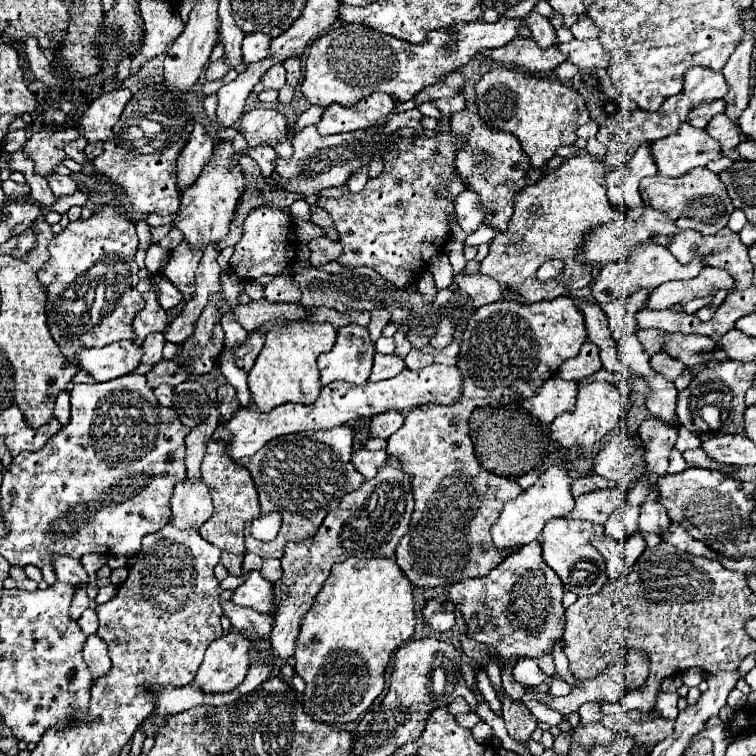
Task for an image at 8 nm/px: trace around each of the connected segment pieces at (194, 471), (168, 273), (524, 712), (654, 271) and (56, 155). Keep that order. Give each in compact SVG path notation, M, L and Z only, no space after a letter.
M212 407L212 413L208 419L200 425L196 425L190 435L186 437L186 471L188 477L200 477L200 461L204 459L206 445L214 433L214 429L220 423L220 413L216 407Z
M182 241L176 249L170 251L170 255L172 257L166 269L162 271L162 275L168 277L169 281L173 281L173 285L182 294L192 295L194 293L194 271L198 267L202 253L192 253L192 249L188 249L188 243Z
M502 695L502 717L506 721L506 729L510 737L524 743L530 739L534 729L538 727L538 719L520 699L512 699L510 695Z
M640 243L636 245L630 261L626 263L606 263L598 277L594 279L594 285L592 285L592 293L596 297L598 303L608 303L608 301L614 301L614 299L624 299L628 295L632 295L634 291L638 291L640 287L642 289L654 289L666 281L674 281L674 279L692 279L700 273L700 269L704 267L704 259L702 257L696 257L692 259L690 263L682 265L674 255L670 255L666 251L666 247L658 245L658 243Z
M74 127L62 131L38 131L24 143L22 153L34 161L34 171L38 175L48 175L60 165L64 155L64 145L78 137Z

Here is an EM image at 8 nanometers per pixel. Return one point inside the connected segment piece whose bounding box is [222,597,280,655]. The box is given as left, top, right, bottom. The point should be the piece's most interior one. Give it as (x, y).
(257, 627)

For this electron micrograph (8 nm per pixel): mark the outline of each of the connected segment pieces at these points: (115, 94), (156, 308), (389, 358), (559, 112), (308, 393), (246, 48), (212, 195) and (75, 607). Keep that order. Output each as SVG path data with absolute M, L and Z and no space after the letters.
M120 87L120 89L114 89L110 93L100 95L98 99L94 99L90 109L80 119L80 129L82 129L82 135L88 139L88 143L108 141L114 137L112 127L120 119L130 97L132 97L132 93L124 87Z
M154 285L148 293L142 295L144 301L146 301L146 307L136 313L134 321L132 321L132 331L134 331L134 343L140 347L146 339L146 335L154 333L154 331L164 331L166 327L166 311L160 307L160 303L156 301L156 291L154 291Z
M374 355L374 365L372 365L372 375L368 381L384 381L394 375L398 375L404 369L404 361L398 355Z
M492 69L476 83L476 107L486 125L494 131L514 133L534 169L542 169L560 145L574 145L576 129L590 119L584 99L558 79L540 79L516 69Z
M296 321L286 327L274 325L266 333L264 349L260 351L252 371L248 373L252 403L266 413L284 403L312 405L322 389L316 359L320 353L332 349L334 343L336 343L336 329L330 323Z
M262 33L246 35L244 41L242 41L242 57L244 57L244 63L254 63L254 61L264 59L266 57L266 51L268 51L268 41L270 41L270 37L268 35L262 35Z
M222 141L214 149L212 159L206 163L204 173L200 173L200 179L182 191L182 205L176 213L174 227L178 227L184 233L186 241L190 243L192 249L204 251L208 245L222 241L230 231L228 225L234 217L236 203L244 191L244 177L242 177L240 167L236 167L234 171L226 169L232 153L234 153L234 149L232 149L230 141Z
M86 585L76 587L74 601L72 601L72 619L80 619L80 615L88 609L88 595L86 595Z

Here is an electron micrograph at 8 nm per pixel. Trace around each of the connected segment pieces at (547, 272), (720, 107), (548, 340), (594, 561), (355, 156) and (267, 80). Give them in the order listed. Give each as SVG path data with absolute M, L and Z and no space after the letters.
M548 259L540 269L538 269L538 279L540 281L548 281L548 279L552 279L552 277L556 277L558 273L560 273L560 261L556 261L556 259Z
M716 99L716 101L702 101L698 103L690 113L688 113L688 123L692 127L706 127L706 123L712 119L712 115L716 113L724 113L724 101Z
M560 295L552 301L542 301L542 303L536 303L536 305L520 305L518 301L496 301L496 303L490 303L490 305L484 305L480 307L468 321L468 327L462 335L462 343L460 343L460 355L458 355L458 367L460 371L464 373L464 397L460 397L460 401L456 401L456 405L420 405L416 409L412 409L408 415L406 415L406 421L402 425L400 431L396 431L390 439L388 439L388 447L386 447L386 453L396 457L402 465L402 473L408 475L412 479L412 493L414 493L414 499L416 499L416 507L414 507L414 513L412 513L412 521L410 521L410 531L400 539L398 547L396 547L396 563L400 565L400 569L404 571L404 575L410 579L412 585L416 587L446 587L446 585L452 585L452 583L458 583L462 581L464 577L482 577L486 575L490 569L494 569L500 561L504 561L506 555L500 555L500 549L494 545L492 541L492 535L490 535L490 529L492 525L496 523L496 519L500 517L500 511L504 507L506 501L512 501L516 499L520 493L522 493L522 487L518 485L518 477L522 477L524 473L528 473L530 469L536 467L536 463L528 461L528 457L518 457L518 455L526 455L528 449L526 449L526 441L522 439L506 439L506 451L490 451L490 459L486 455L478 455L478 451L474 453L474 445L472 445L472 439L470 439L470 415L478 409L478 407L484 407L484 405L504 405L504 403L514 403L514 401L524 401L528 397L532 397L536 393L536 389L546 381L550 379L552 375L556 375L558 367L566 361L566 359L572 359L580 353L580 347L586 343L588 339L588 333L586 333L586 325L584 325L584 315L582 311L576 307L576 301L572 297L566 297L566 295Z
M550 519L540 533L542 557L550 569L558 573L564 587L576 595L592 595L606 583L606 569L604 559L598 549L590 543L592 535L602 533L600 525L592 525L588 521L576 519Z
M418 107L404 111L404 113L390 113L384 125L374 125L370 129L362 131L350 131L350 133L336 133L336 135L320 135L318 129L306 127L302 133L292 137L294 155L290 159L276 159L276 171L280 173L282 181L278 183L278 189L302 193L302 195L316 195L322 189L330 187L342 187L350 179L352 173L356 173L362 167L368 167L374 157L386 159L388 153L392 153L396 141L400 139L398 129L410 127L416 135L422 135L426 129L422 127L424 115Z
M274 65L272 69L268 69L262 77L262 83L264 83L264 89L276 89L280 91L286 83L286 71L282 65Z

